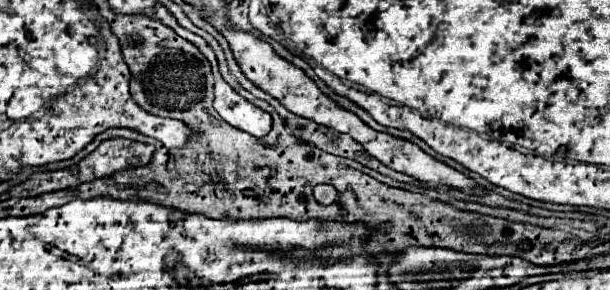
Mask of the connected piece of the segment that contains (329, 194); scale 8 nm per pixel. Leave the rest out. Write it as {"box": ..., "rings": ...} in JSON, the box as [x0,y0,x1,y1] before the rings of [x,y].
{"box":[314,184,336,206],"rings":[[[318,184],[314,188],[314,198],[316,198],[316,202],[328,206],[328,204],[332,204],[336,200],[336,188],[328,186],[328,184]]]}

